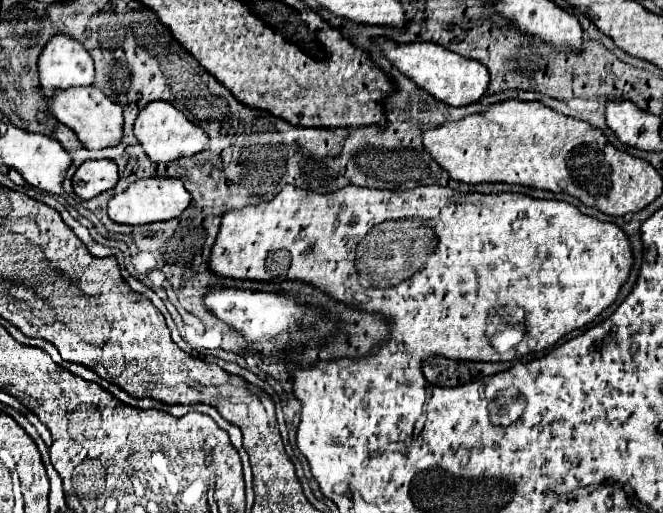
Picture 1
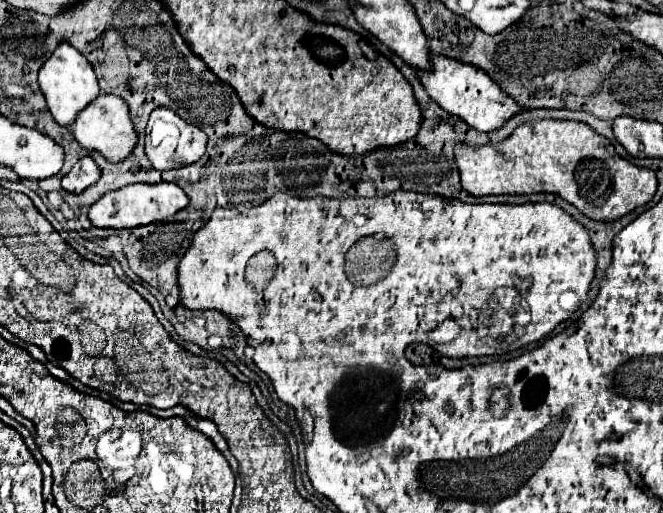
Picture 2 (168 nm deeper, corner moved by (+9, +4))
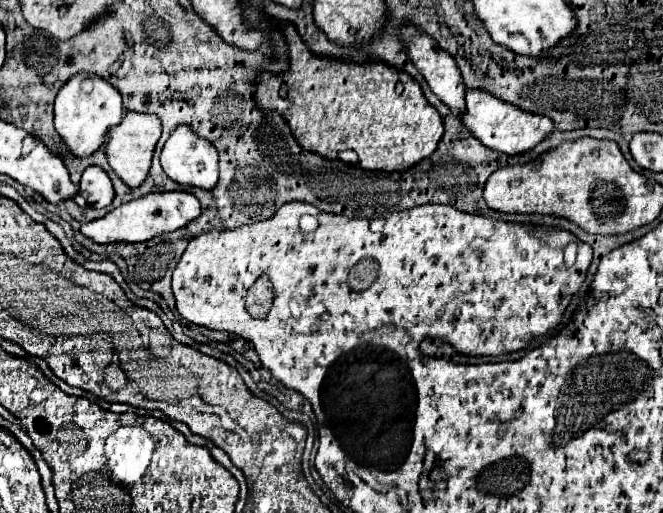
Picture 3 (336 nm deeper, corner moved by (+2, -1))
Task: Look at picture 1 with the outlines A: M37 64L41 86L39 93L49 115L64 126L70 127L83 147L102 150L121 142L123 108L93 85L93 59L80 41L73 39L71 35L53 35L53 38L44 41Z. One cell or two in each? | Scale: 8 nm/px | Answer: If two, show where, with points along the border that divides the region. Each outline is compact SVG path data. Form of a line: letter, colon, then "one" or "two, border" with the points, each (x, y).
A: two, border (92, 85), (78, 85), (57, 89), (49, 95), (44, 93), (42, 88)

